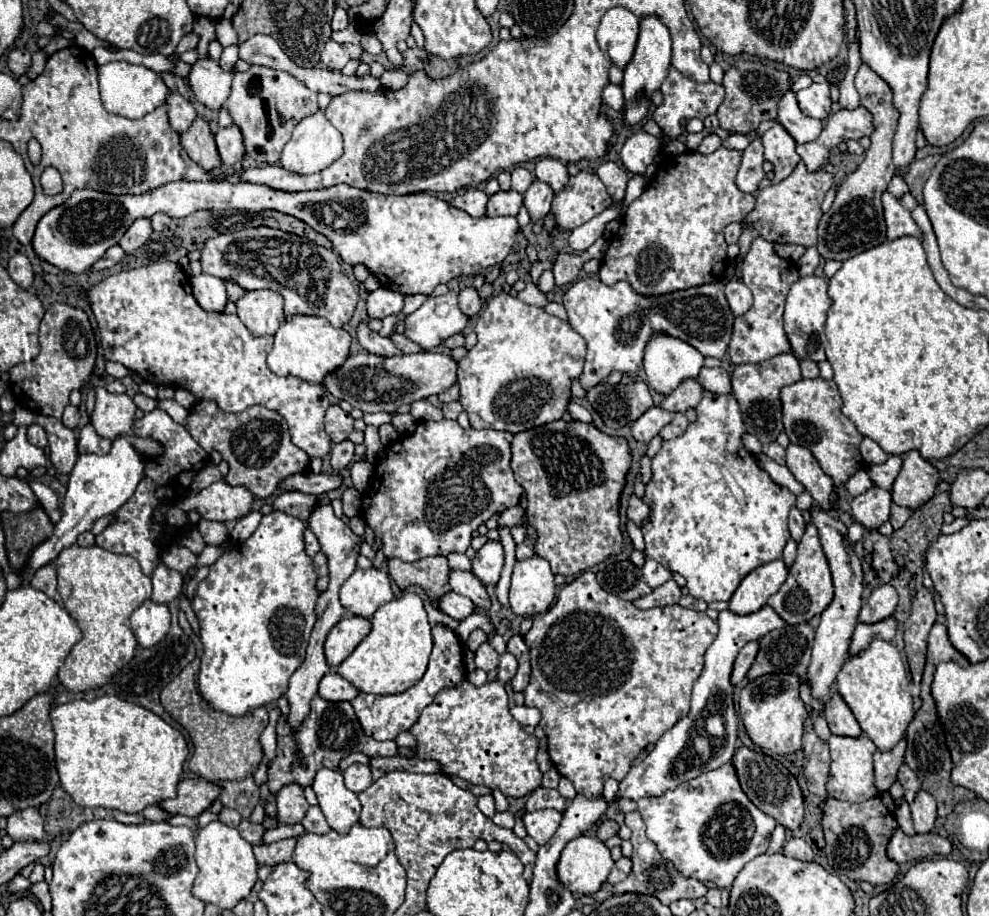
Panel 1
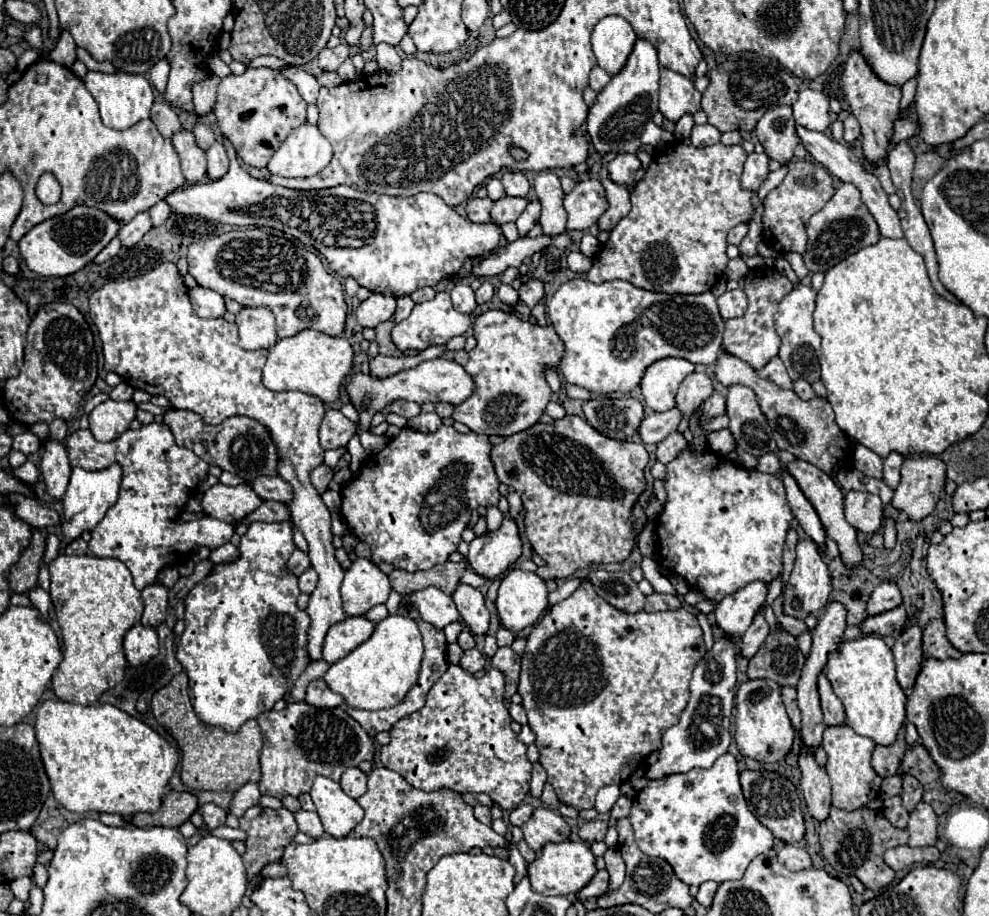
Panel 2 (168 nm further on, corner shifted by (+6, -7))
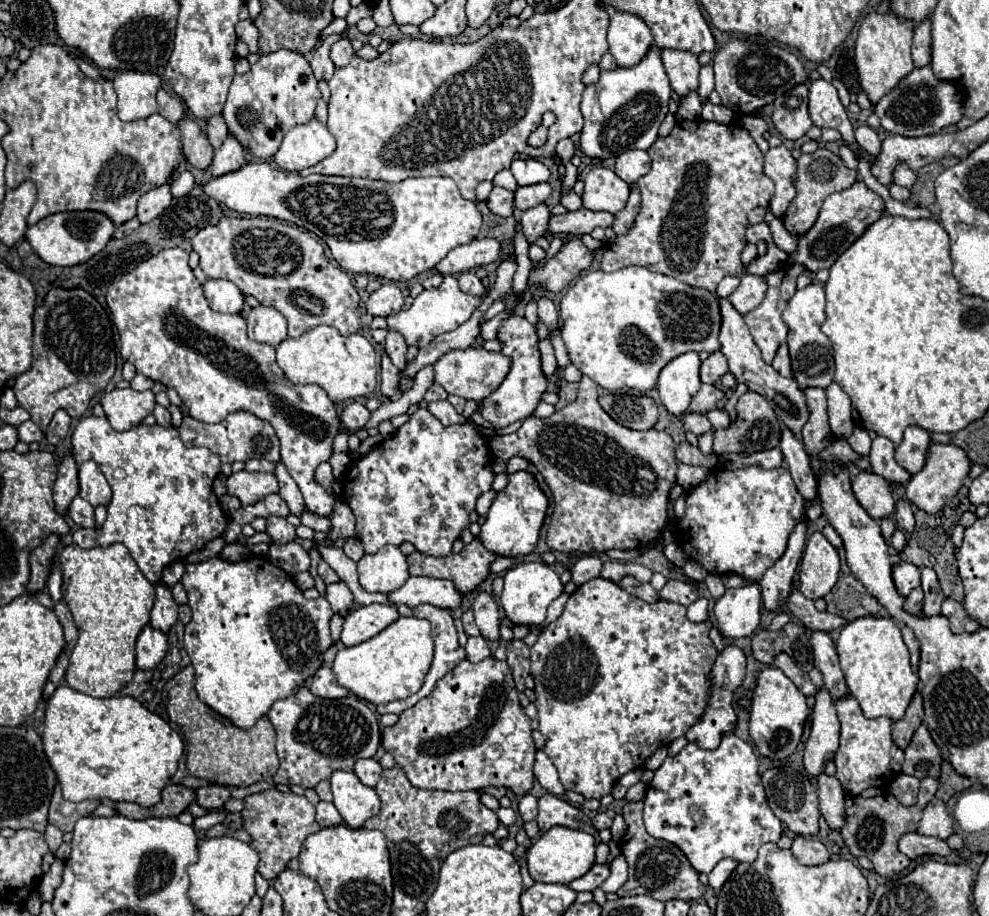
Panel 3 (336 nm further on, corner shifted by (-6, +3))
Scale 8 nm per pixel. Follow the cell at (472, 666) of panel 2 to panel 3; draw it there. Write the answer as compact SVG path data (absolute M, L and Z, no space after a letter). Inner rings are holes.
M470 636L464 650L466 650L466 658L472 662L480 662L490 656L490 648L482 636Z

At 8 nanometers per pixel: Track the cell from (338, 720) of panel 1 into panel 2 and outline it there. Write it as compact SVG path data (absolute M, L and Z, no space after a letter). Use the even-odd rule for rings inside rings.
M306 702L288 704L284 710L264 712L258 718L264 746L260 754L262 778L260 792L276 798L300 796L310 792L316 776L328 776L338 780L350 766L358 766L364 760L374 760L374 742L364 728L346 714L344 706L324 710Z

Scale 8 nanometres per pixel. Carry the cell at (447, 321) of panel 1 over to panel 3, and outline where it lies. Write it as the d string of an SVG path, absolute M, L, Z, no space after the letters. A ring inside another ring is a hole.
M444 276L444 282L438 288L430 288L430 290L422 290L420 296L414 298L412 306L408 310L400 310L392 316L386 318L388 322L388 330L396 330L404 336L408 346L426 346L430 344L436 336L450 332L454 328L458 328L460 324L464 324L472 312L476 310L480 298L472 296L472 294L464 294L458 288L458 280L454 276Z

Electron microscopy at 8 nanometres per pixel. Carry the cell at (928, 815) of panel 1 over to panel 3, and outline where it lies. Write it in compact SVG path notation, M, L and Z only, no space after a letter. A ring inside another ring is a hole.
M932 798L930 804L924 808L924 814L922 814L922 820L918 826L918 834L948 840L954 834L952 826L954 826L954 822L952 822L944 802L938 798Z

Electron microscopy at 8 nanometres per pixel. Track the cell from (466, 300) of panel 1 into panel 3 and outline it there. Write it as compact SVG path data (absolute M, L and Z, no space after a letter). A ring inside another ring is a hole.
M470 270L470 272L462 272L458 276L458 282L460 282L460 290L466 292L466 294L474 294L474 296L482 296L486 292L486 288L482 286L480 278Z

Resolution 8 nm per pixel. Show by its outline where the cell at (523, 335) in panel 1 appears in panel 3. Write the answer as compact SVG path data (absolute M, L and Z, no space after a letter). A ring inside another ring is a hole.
M520 316L508 318L498 332L498 340L502 342L500 352L512 358L512 366L510 366L510 372L504 378L504 382L488 398L484 398L480 402L480 414L494 428L506 428L508 424L512 424L516 420L524 420L524 418L532 416L534 408L540 404L540 398L548 386L548 380L540 368L540 350L538 350L536 328L526 318L520 318Z

